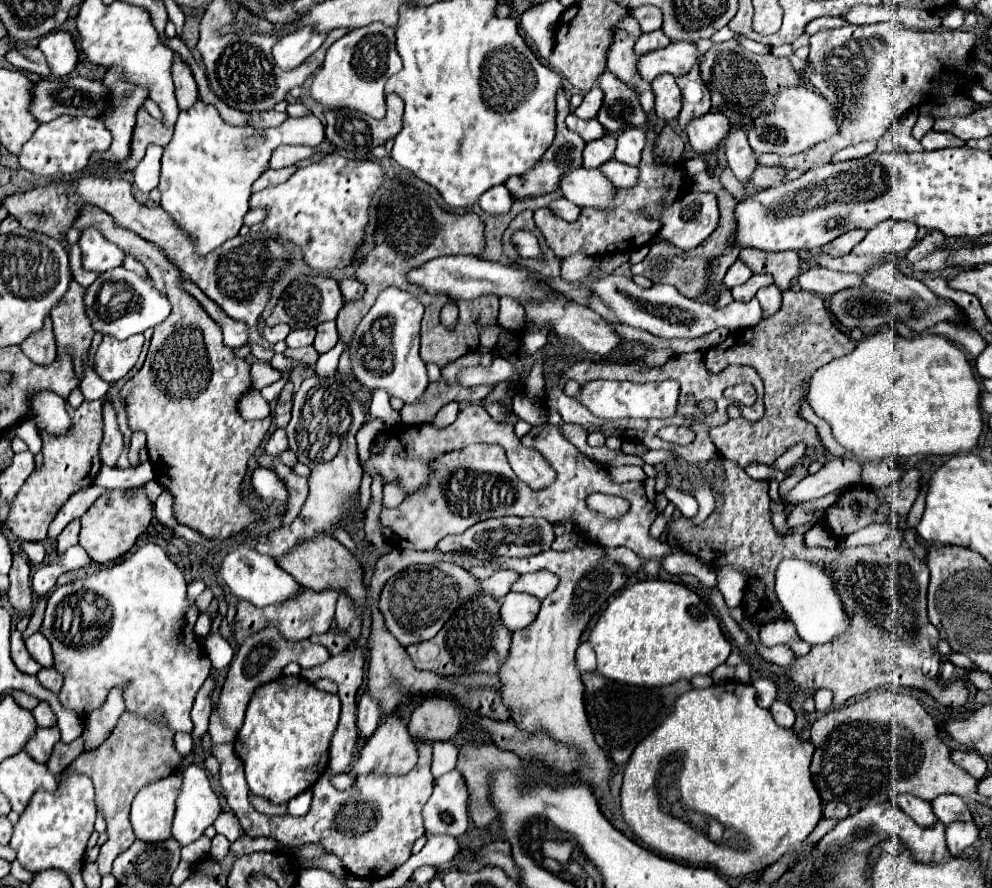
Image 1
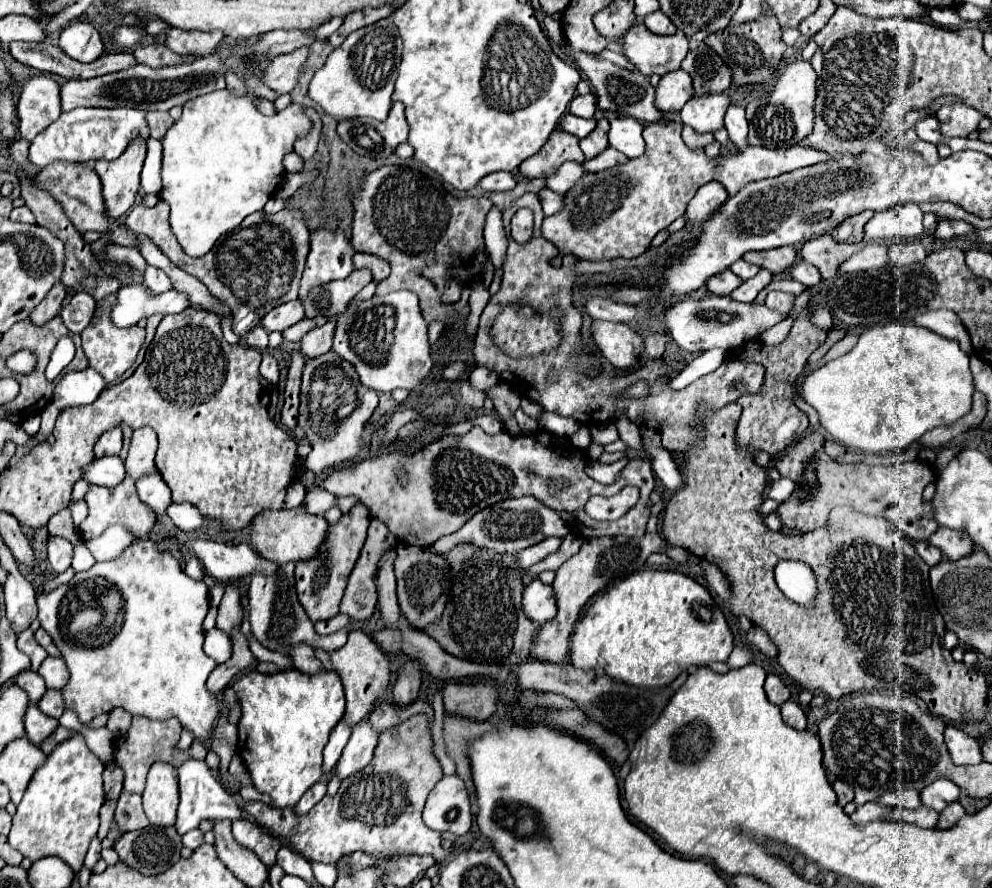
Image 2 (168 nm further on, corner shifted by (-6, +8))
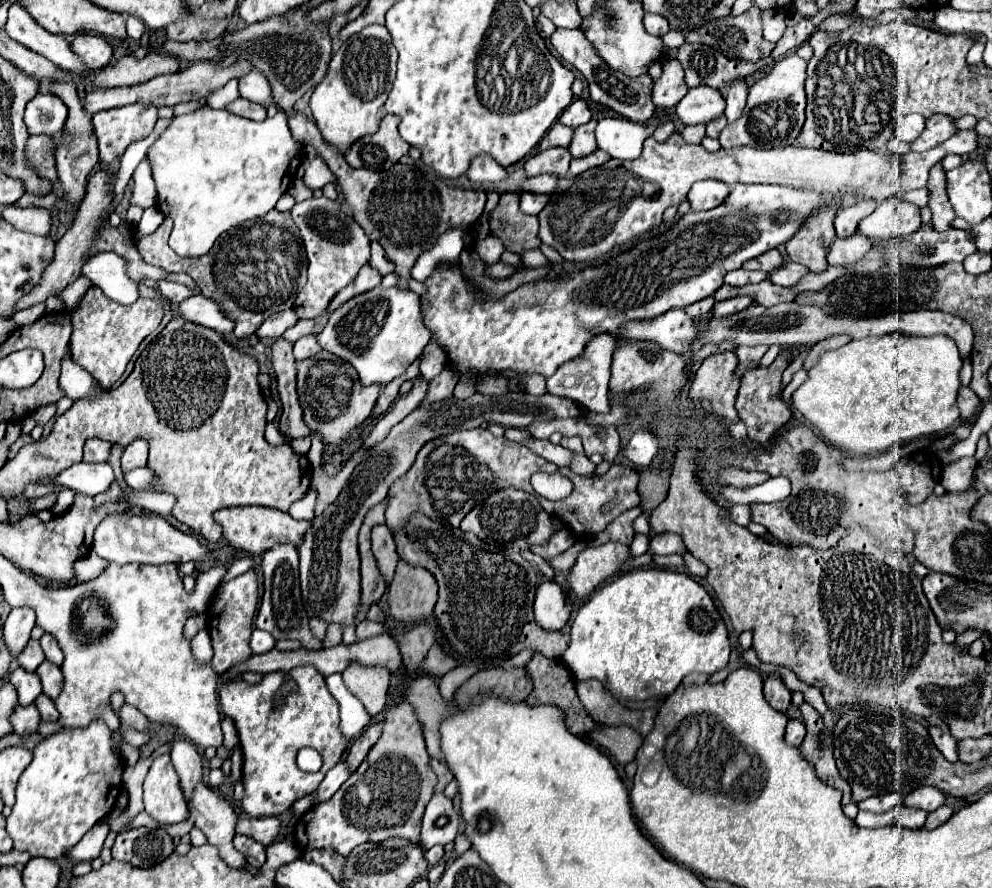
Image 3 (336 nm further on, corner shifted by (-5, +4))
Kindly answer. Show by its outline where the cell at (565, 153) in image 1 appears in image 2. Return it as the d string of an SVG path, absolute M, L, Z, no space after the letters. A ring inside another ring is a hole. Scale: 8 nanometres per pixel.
M556 128L546 146L542 146L538 154L526 158L520 164L520 174L524 178L546 178L552 176L568 160L584 162L580 138L570 132L564 132L562 128Z

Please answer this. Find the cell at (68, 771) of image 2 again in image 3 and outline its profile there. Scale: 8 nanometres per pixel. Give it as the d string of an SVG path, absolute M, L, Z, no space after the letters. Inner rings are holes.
M99 718L93 720L83 730L59 730L47 738L43 738L35 750L31 764L23 770L17 790L15 790L15 806L11 816L7 818L7 832L15 842L15 850L25 850L31 856L43 856L57 860L65 856L79 840L81 836L91 830L97 822L101 822L115 806L115 800L119 792L123 790L123 760L113 750L113 730Z

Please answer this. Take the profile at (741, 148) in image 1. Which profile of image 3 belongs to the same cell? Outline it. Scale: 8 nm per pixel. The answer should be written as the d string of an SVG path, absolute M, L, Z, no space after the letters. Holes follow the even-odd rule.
M737 78L731 82L729 92L727 92L727 108L725 108L725 116L727 120L737 120L745 108L747 102L747 80L745 78Z

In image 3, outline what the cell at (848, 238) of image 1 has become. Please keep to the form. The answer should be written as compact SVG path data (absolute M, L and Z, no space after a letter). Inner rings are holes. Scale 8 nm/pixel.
M859 200L847 208L843 208L841 212L837 212L835 216L835 232L837 236L851 236L857 232L857 224L869 216L873 210L877 208L875 200Z

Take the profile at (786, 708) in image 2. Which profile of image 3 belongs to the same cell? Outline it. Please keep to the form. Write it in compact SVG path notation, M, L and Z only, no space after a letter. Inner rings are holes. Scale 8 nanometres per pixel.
M789 720L787 730L785 730L785 742L787 742L789 746L799 748L801 742L803 742L803 738L805 738L805 726L803 726L803 722L799 722L799 720Z

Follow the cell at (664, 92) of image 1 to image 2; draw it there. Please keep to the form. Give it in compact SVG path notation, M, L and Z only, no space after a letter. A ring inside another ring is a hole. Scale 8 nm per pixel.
M684 70L668 72L656 86L656 106L662 112L680 112L692 94L692 78Z

